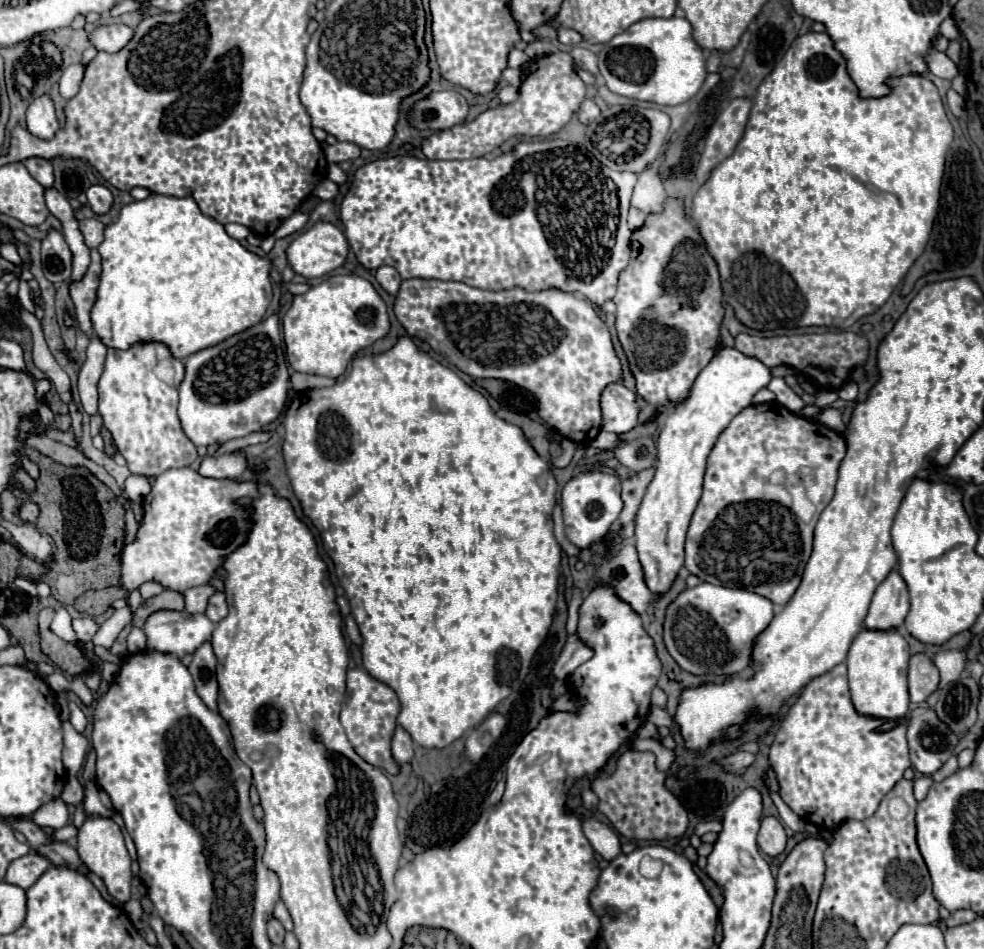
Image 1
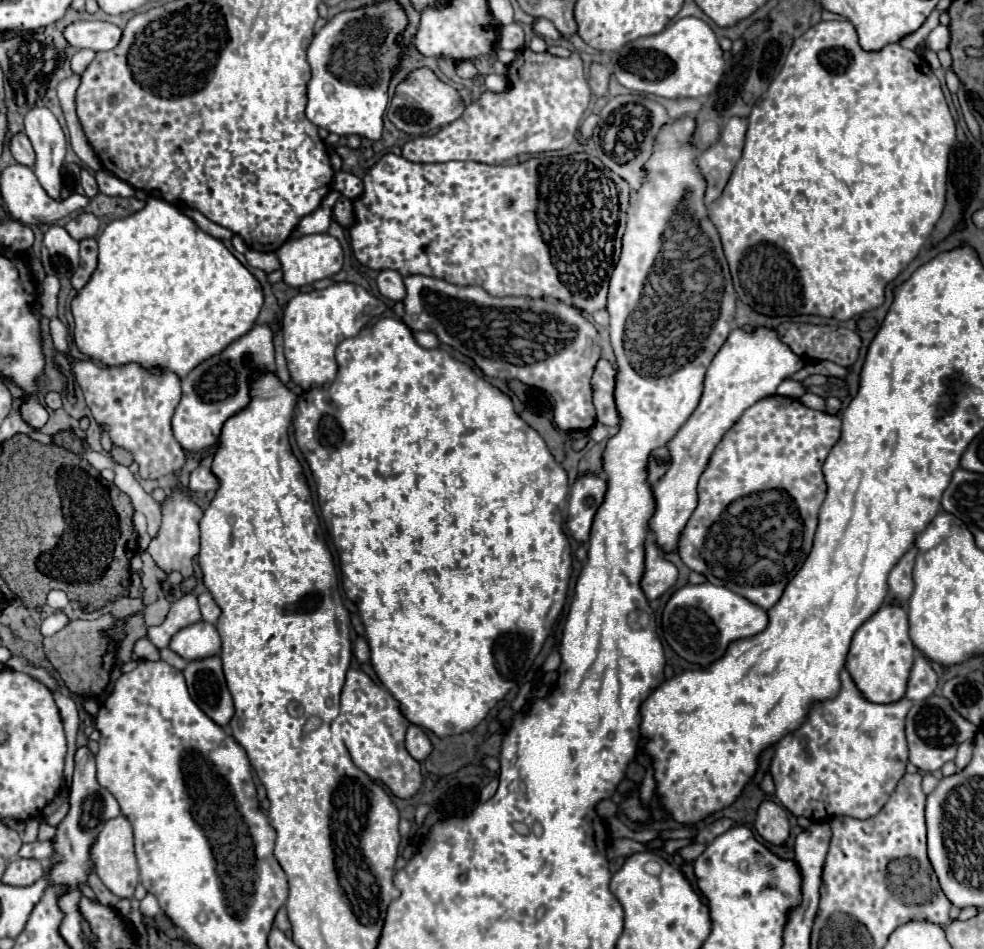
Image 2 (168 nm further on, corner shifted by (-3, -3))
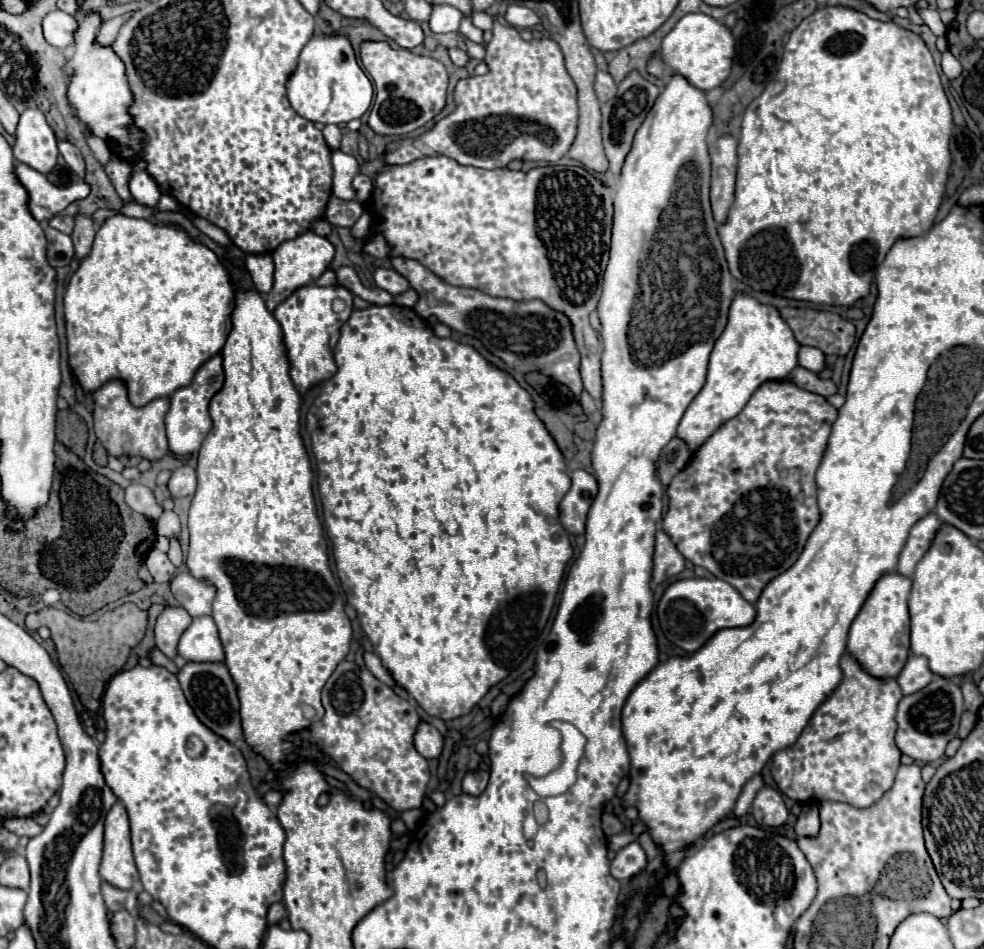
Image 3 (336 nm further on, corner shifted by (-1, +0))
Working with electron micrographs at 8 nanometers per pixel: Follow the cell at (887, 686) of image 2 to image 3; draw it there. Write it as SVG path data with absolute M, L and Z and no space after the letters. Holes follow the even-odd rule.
M900 573L882 575L868 599L864 601L860 613L856 615L850 635L848 635L848 653L874 677L896 677L904 667L904 661L910 653L910 617L908 617L908 595L912 589L910 577Z

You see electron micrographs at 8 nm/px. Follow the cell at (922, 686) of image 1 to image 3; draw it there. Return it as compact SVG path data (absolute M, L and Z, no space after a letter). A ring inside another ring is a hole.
M910 655L906 665L902 667L902 671L898 673L896 681L902 689L902 695L908 693L916 693L916 689L924 689L924 685L928 685L928 681L932 681L932 671L928 669L926 657L918 657L918 655Z

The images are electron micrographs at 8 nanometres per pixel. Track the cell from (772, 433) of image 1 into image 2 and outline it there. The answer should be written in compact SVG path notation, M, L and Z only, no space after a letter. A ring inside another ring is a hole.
M768 396L750 406L724 434L700 476L698 508L688 520L678 546L682 562L690 570L706 576L708 582L724 586L770 610L812 550L818 510L826 496L822 464L840 440L840 428L840 416L810 410L800 400Z

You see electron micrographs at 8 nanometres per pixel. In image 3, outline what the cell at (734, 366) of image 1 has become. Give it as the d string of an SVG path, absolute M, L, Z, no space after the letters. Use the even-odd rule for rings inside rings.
M736 293L728 311L726 329L710 353L706 383L688 405L678 425L678 437L684 437L684 441L692 445L692 451L696 451L724 421L740 413L748 397L752 397L764 381L786 379L790 371L798 367L798 349L800 345L794 333L774 305L764 305L746 293Z

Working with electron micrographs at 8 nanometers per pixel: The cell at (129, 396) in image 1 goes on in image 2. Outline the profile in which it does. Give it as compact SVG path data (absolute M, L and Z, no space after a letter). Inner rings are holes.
M46 276L42 294L42 314L50 320L50 336L54 348L68 358L78 386L84 392L86 404L98 424L108 428L112 442L132 452L138 464L138 476L144 480L158 480L180 470L186 464L186 452L172 434L172 414L180 402L180 378L174 372L162 368L144 368L136 362L122 366L100 368L94 362L82 362L70 356L68 350L68 328L58 320L58 292L60 282L56 276Z

